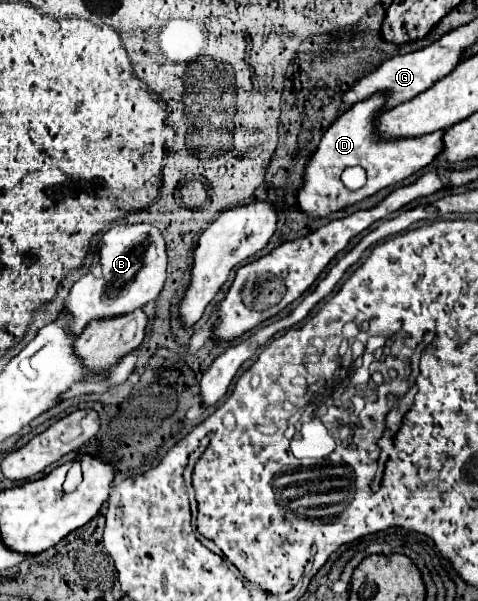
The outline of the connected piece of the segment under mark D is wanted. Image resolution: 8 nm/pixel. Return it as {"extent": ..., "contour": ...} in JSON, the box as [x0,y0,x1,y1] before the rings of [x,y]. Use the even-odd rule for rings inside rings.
{"extent":[298,94,444,218],"contour":[[[372,94],[366,100],[356,102],[326,130],[326,134],[322,136],[316,152],[312,154],[306,166],[304,186],[298,192],[298,206],[308,216],[314,216],[314,218],[328,216],[330,212],[356,204],[390,184],[402,182],[410,174],[430,164],[436,158],[436,154],[444,150],[444,140],[442,140],[444,130],[424,134],[418,138],[380,138],[376,134],[376,120],[382,116],[386,100],[388,100],[388,94]],[[348,166],[362,166],[368,174],[366,186],[360,188],[358,192],[346,190],[346,186],[340,180],[342,170]]]}

